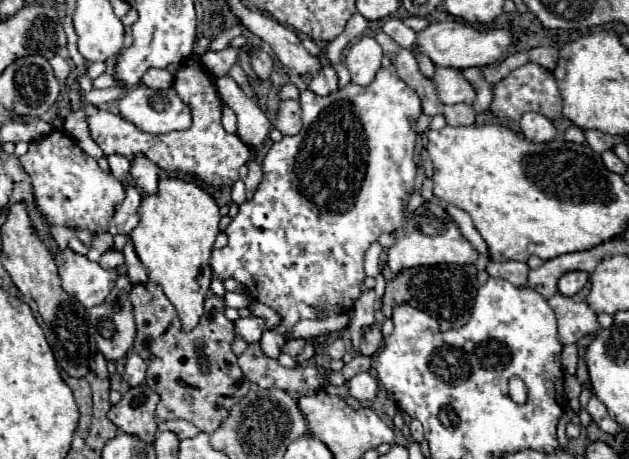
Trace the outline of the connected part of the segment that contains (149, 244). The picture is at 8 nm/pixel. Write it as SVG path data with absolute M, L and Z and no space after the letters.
M161 179L157 195L145 195L139 207L141 221L131 231L131 241L149 281L157 283L175 305L181 329L191 331L201 315L211 285L209 257L219 235L219 207L201 187L181 179Z

